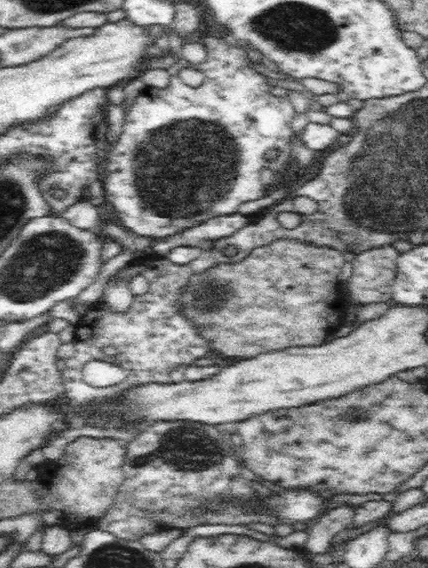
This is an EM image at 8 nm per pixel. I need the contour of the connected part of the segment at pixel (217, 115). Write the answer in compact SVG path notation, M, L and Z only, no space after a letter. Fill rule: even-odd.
M213 35L202 37L199 42L203 44L208 53L206 60L200 62L200 64L192 64L192 62L182 59L170 72L171 79L169 85L159 89L146 86L146 88L134 98L132 105L127 108L121 131L122 134L120 134L118 140L112 144L112 149L109 149L106 153L105 166L107 177L104 181L104 191L108 199L108 204L114 209L116 216L119 218L119 222L140 237L165 237L180 232L181 230L198 226L206 220L236 212L238 206L246 206L246 202L254 202L254 200L258 200L260 196L268 192L268 189L262 184L262 170L266 170L266 168L274 172L284 170L292 156L292 144L290 140L293 132L290 122L292 122L292 119L297 113L290 100L285 97L282 92L277 91L273 95L270 93L273 87L268 83L266 76L250 68L249 60L243 48L232 46ZM184 68L192 68L202 72L206 77L202 86L193 87L182 82L178 72L184 70Z

